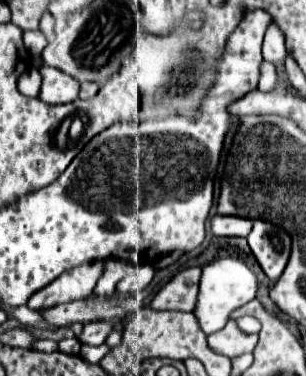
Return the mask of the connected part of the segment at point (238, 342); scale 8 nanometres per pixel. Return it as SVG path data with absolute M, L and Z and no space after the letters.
M230 321L220 333L212 333L208 337L208 343L214 351L226 355L226 357L238 357L242 353L253 351L258 342L258 334L246 334L234 327L234 321Z

